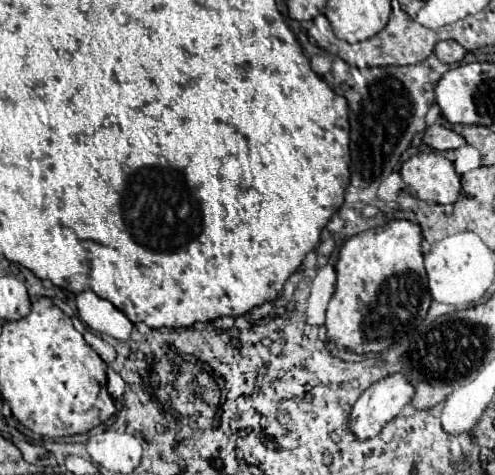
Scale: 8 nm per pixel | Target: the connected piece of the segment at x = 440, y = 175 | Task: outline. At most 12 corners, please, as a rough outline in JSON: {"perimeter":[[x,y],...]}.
{"perimeter":[[437,151],[401,167],[407,191],[431,203],[455,203],[461,177]]}

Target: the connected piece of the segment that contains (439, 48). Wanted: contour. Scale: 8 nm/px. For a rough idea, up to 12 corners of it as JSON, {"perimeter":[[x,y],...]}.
{"perimeter":[[439,41],[435,55],[451,65],[463,59],[465,49],[457,41]]}

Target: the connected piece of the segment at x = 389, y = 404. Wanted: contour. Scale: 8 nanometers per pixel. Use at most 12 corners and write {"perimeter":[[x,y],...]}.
{"perimeter":[[403,373],[373,383],[353,405],[349,427],[375,437],[411,403]]}

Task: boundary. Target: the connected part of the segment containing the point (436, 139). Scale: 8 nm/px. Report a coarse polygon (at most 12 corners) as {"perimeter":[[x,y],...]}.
{"perimeter":[[443,125],[427,127],[423,141],[437,151],[459,149],[463,135]]}

